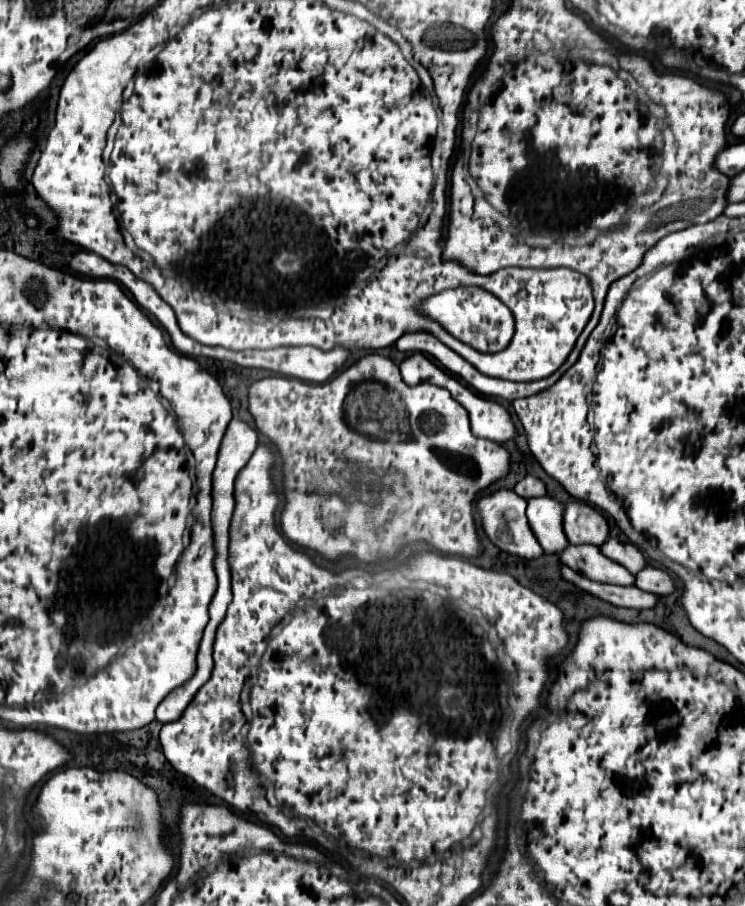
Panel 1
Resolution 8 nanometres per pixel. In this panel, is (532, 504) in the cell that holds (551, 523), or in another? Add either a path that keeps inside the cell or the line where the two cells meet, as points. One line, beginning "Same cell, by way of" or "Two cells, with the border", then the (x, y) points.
Same cell, by way of (545, 507)

